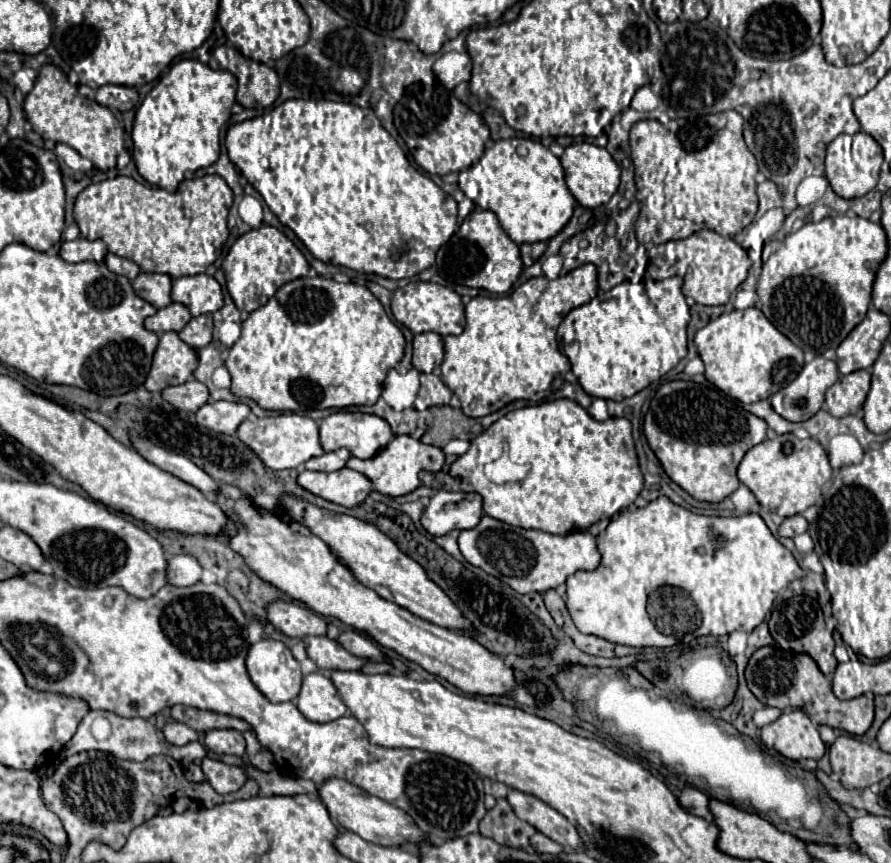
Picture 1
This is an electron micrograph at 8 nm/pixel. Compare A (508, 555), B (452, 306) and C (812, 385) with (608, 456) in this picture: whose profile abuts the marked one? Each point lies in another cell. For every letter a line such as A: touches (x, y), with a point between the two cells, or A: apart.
A: touches (532, 529)
B: apart
C: apart

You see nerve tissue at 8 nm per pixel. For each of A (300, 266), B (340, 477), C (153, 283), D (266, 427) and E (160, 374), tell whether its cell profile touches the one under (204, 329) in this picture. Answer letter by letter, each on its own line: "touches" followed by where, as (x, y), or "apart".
A: apart
B: apart
C: apart
D: apart
E: touches (185, 342)

